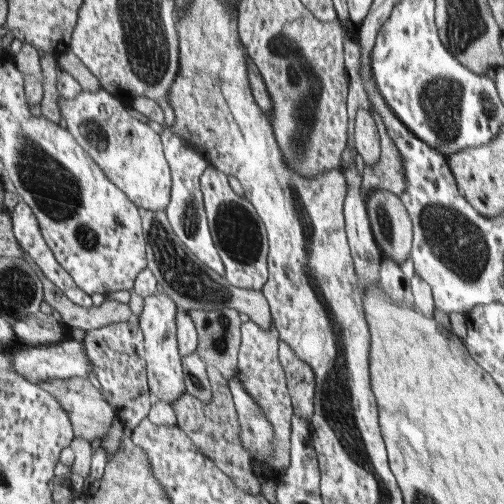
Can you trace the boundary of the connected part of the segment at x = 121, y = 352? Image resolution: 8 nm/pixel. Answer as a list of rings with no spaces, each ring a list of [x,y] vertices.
[[[133,315],[127,322],[87,331],[87,336],[82,342],[93,374],[104,389],[103,396],[118,412],[120,422],[135,429],[147,418],[152,406],[147,386],[145,341],[138,318]]]

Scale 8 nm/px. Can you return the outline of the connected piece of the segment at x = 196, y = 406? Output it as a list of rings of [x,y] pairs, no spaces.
[[[206,366],[212,397],[210,401],[200,401],[194,395],[180,396],[171,406],[177,416],[177,424],[190,436],[191,444],[199,450],[230,477],[233,484],[246,493],[258,495],[261,493],[260,482],[252,472],[252,461],[240,439],[240,421],[232,400],[229,382],[224,379],[220,370],[214,366]]]

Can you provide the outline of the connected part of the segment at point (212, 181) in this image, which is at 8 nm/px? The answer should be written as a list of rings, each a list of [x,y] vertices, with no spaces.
[[[209,166],[200,176],[200,189],[212,240],[224,262],[224,278],[236,288],[261,291],[268,280],[267,230],[254,205],[234,193],[226,174]]]

